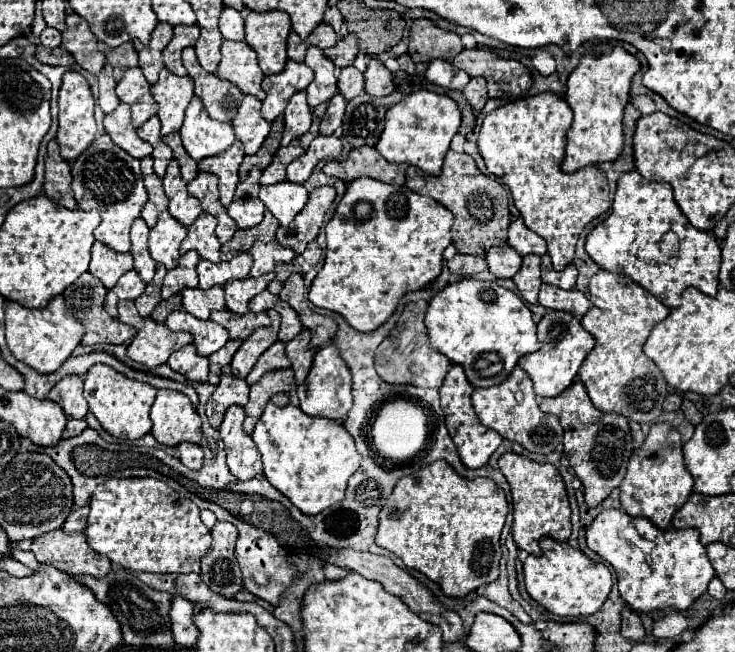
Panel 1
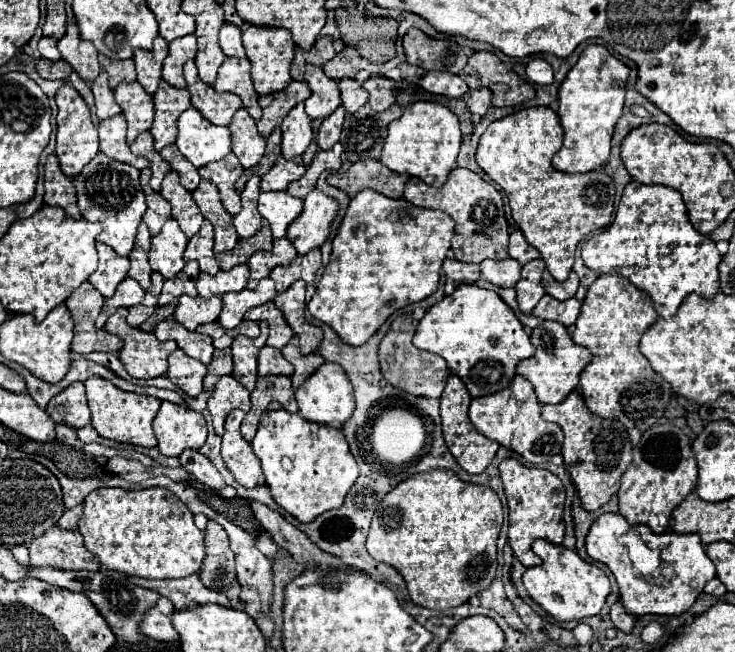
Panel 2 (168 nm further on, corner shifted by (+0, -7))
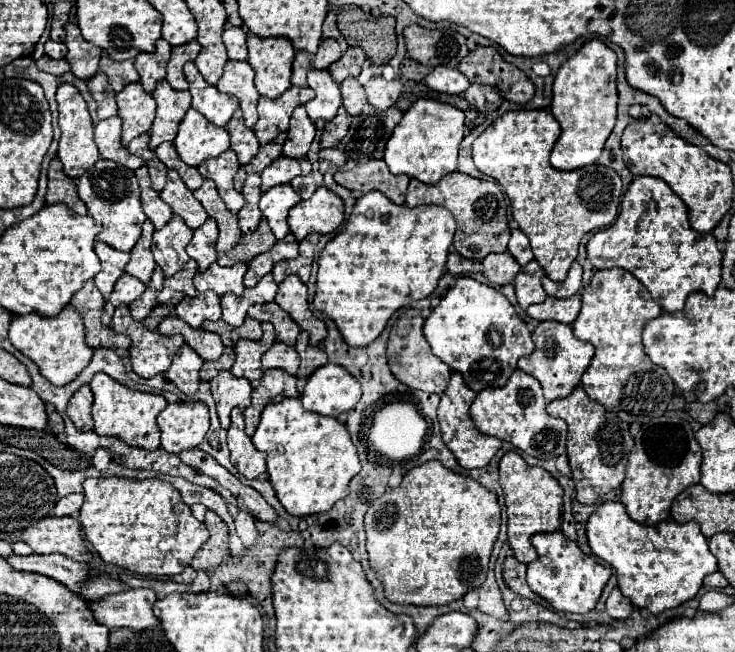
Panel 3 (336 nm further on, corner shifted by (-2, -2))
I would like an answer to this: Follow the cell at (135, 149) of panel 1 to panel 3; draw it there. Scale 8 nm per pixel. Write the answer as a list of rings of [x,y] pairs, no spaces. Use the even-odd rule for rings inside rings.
[[[119,116],[97,122],[95,142],[99,146],[99,154],[101,154],[103,160],[117,162],[117,164],[121,164],[125,168],[131,168],[131,170],[137,170],[139,166],[145,164],[137,156],[131,156],[125,150],[125,146],[121,144],[121,120],[119,120]]]

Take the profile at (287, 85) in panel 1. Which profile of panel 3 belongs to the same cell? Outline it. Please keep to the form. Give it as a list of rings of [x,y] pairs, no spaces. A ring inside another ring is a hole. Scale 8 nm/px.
[[[291,86],[285,94],[281,94],[281,98],[259,98],[257,104],[257,112],[259,112],[259,120],[253,126],[253,132],[257,134],[259,144],[269,144],[277,134],[285,132],[289,126],[289,118],[293,114],[293,110],[301,104],[307,104],[313,96],[311,88],[297,88]]]

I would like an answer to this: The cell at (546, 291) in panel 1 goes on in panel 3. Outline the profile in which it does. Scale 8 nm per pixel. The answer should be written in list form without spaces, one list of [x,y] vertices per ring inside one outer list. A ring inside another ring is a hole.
[[[573,296],[567,300],[547,298],[541,304],[529,306],[525,312],[535,320],[555,320],[561,324],[573,324],[581,308],[581,296]]]

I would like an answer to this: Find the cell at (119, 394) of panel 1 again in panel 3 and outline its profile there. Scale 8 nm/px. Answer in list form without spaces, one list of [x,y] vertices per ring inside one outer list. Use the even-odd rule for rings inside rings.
[[[99,372],[91,380],[91,390],[95,394],[93,404],[93,420],[95,420],[95,432],[99,436],[115,436],[123,440],[127,446],[143,448],[143,450],[157,450],[159,444],[159,426],[155,418],[161,410],[165,410],[167,400],[159,394],[145,394],[139,390],[131,390],[119,382],[115,382],[111,376]]]

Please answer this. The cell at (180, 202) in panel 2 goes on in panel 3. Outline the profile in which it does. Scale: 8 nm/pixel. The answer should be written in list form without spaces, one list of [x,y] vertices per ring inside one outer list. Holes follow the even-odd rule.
[[[175,170],[167,172],[167,184],[159,196],[171,206],[175,216],[183,218],[183,222],[191,230],[197,230],[207,220],[207,212],[203,210],[199,200],[195,200],[193,192],[183,184],[179,174],[175,174]]]

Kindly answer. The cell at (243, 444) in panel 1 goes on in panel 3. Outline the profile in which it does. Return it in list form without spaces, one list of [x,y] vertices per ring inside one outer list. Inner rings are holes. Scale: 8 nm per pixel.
[[[235,408],[231,412],[231,428],[227,430],[227,444],[231,450],[231,464],[237,472],[249,480],[259,478],[265,472],[265,454],[259,452],[251,438],[245,434],[243,412]]]

